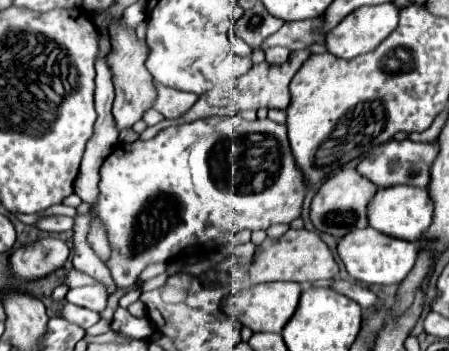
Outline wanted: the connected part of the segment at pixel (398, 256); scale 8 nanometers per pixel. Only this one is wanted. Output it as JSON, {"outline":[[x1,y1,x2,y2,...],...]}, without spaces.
{"outline":[[370,226,362,230,354,230,338,240,338,256,346,266,346,272,366,284,378,284,378,286,388,286,388,284,400,284,410,268,414,268,414,252,416,246,410,244,408,240,398,240,392,236,386,236]]}

